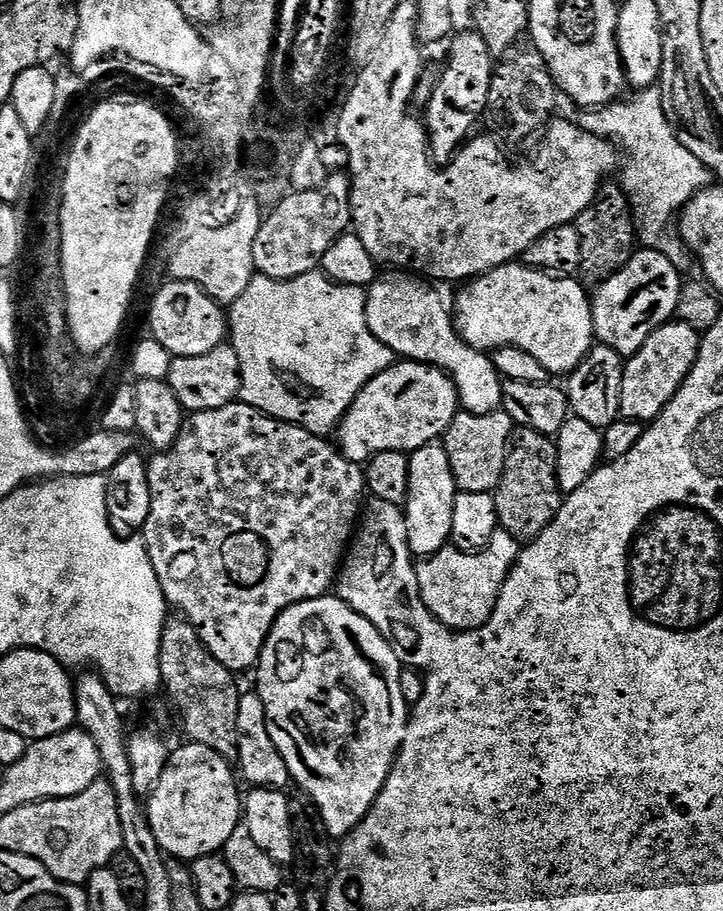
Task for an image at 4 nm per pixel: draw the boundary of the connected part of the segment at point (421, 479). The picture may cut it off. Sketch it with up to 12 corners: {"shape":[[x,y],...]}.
{"shape":[[443,443],[408,458],[403,531],[427,558],[449,547],[456,479]]}

